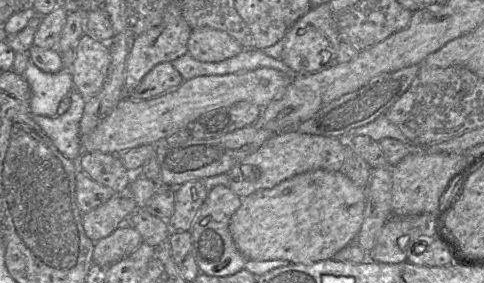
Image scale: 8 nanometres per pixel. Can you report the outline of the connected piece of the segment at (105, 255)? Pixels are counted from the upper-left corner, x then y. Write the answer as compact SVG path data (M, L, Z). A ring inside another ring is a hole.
M119 226L109 236L95 242L92 255L93 264L110 266L130 255L142 243L142 237L134 227Z

